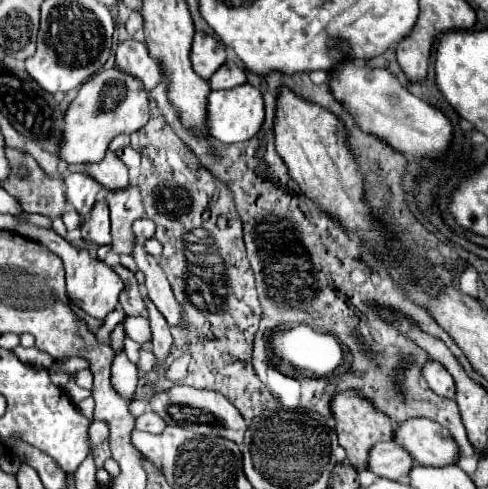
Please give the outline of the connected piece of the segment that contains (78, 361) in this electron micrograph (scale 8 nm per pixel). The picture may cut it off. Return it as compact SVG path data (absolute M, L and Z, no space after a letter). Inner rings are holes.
M70 358L62 365L53 362L48 370L63 370L68 372L69 375L72 375L74 372L81 370L81 368L89 368L89 363L82 358Z

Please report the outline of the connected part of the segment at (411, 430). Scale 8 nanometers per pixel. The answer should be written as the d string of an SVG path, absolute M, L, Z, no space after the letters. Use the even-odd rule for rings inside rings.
M411 418L399 424L395 430L395 442L407 448L423 466L449 466L461 456L449 430L429 418Z

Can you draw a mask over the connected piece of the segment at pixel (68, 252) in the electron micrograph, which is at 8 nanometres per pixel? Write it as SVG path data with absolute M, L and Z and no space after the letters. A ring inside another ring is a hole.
M19 222L15 226L15 232L31 238L43 246L47 246L53 254L57 254L63 260L65 266L65 280L67 280L67 294L71 298L71 302L75 306L79 306L83 312L95 316L95 318L105 318L119 302L119 294L123 290L123 280L115 274L113 268L109 268L105 262L101 262L99 258L93 258L85 248L77 248L73 244L69 244L67 240L63 240L61 236L57 236L53 230L45 230L39 226L33 226L29 222Z

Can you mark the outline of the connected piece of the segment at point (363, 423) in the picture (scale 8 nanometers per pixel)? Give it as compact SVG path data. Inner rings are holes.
M351 390L337 394L331 400L331 410L333 410L333 418L337 422L335 430L337 430L337 436L339 436L339 446L343 446L345 452L347 452L347 462L355 470L367 470L369 450L377 442L393 440L393 428L391 428L389 418L385 414L381 414L379 410L375 410L375 406L371 406L371 402L367 402L365 398L359 398L359 394L355 394Z

